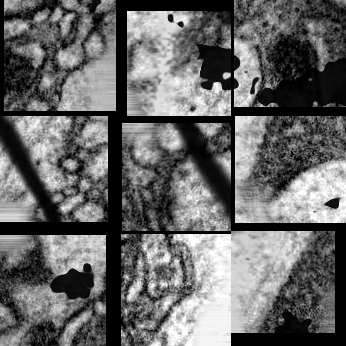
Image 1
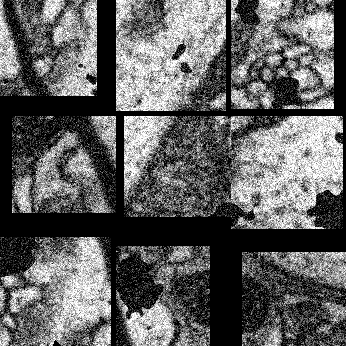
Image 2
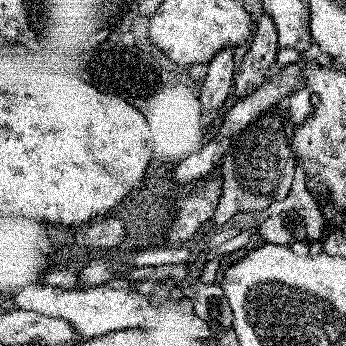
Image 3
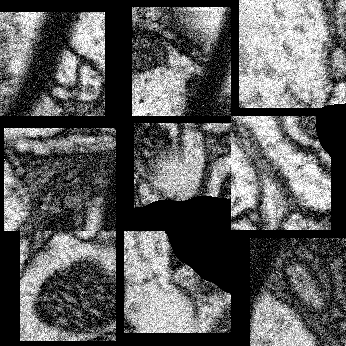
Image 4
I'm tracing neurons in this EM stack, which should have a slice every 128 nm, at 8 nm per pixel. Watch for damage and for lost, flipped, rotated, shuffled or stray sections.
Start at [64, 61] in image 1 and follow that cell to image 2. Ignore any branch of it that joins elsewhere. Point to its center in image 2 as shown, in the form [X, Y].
[42, 255]

